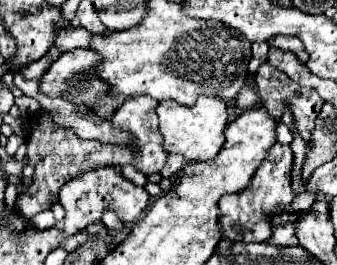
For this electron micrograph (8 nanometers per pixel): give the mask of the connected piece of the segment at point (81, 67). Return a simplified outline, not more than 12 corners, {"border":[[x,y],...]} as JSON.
{"border":[[91,49],[63,53],[43,75],[43,93],[91,107],[107,85]]}

